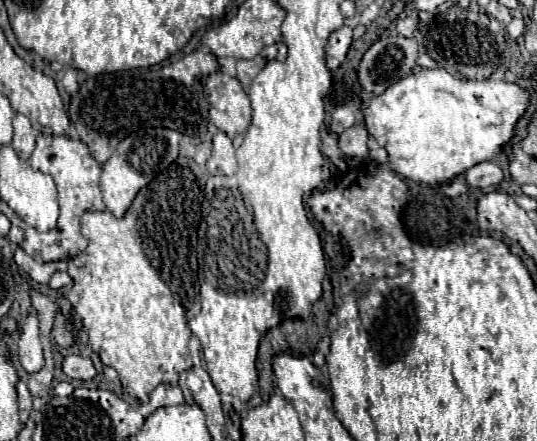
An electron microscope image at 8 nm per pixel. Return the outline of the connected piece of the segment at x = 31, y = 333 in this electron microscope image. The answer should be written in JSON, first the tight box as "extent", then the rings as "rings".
{"extent":[19,311,43,373],"rings":[[[31,311],[25,321],[21,323],[21,335],[19,335],[19,363],[27,373],[37,373],[43,363],[43,349],[39,341],[39,323],[35,313]]]}

